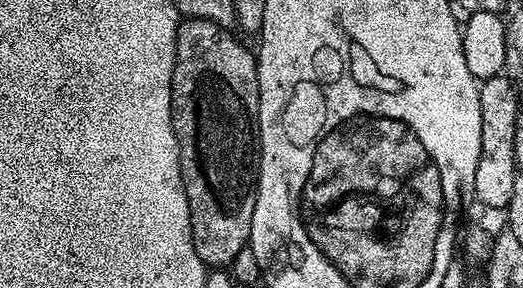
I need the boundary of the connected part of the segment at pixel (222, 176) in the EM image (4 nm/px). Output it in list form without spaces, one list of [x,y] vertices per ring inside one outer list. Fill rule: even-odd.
[[[201,17],[184,20],[177,31],[175,70],[171,80],[171,122],[179,136],[179,166],[189,199],[193,247],[208,267],[227,267],[237,251],[248,248],[253,227],[253,207],[259,190],[259,67],[257,57],[222,25]]]

